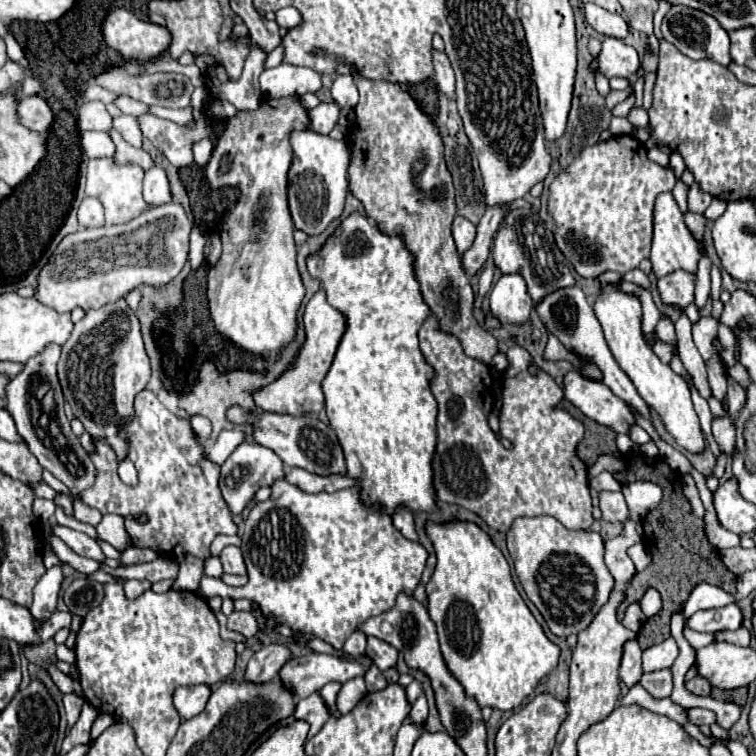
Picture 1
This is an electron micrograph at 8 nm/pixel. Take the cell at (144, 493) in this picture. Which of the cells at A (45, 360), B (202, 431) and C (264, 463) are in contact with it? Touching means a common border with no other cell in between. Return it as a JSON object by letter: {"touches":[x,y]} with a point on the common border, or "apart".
{"A":{"touches":[90,486]},"B":{"touches":[194,434]},"C":{"touches":[224,498]}}

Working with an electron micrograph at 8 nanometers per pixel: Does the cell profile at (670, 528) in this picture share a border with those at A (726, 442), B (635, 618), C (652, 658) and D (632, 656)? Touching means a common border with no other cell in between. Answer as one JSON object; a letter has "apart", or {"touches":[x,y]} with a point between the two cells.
{"A":"apart","B":{"touches":[631,603]},"C":{"touches":[656,644]},"D":{"touches":[638,644]}}

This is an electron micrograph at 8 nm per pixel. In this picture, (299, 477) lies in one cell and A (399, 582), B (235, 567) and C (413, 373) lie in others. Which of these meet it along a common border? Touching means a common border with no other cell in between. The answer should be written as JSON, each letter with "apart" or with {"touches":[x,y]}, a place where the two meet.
{"A":{"touches":[316,492]},"B":"apart","C":{"touches":[351,478]}}

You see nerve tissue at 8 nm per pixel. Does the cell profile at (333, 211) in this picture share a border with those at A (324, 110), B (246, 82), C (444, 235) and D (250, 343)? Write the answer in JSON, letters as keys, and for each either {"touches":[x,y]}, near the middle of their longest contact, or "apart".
{"A":{"touches":[319,133]},"B":"apart","C":{"touches":[349,164]},"D":{"touches":[288,172]}}

